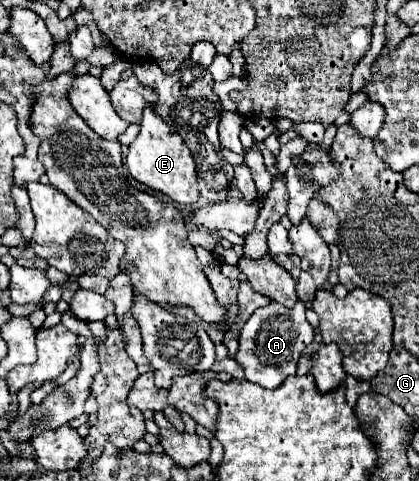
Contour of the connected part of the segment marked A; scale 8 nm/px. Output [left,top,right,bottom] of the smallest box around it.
[234,302,314,390]

